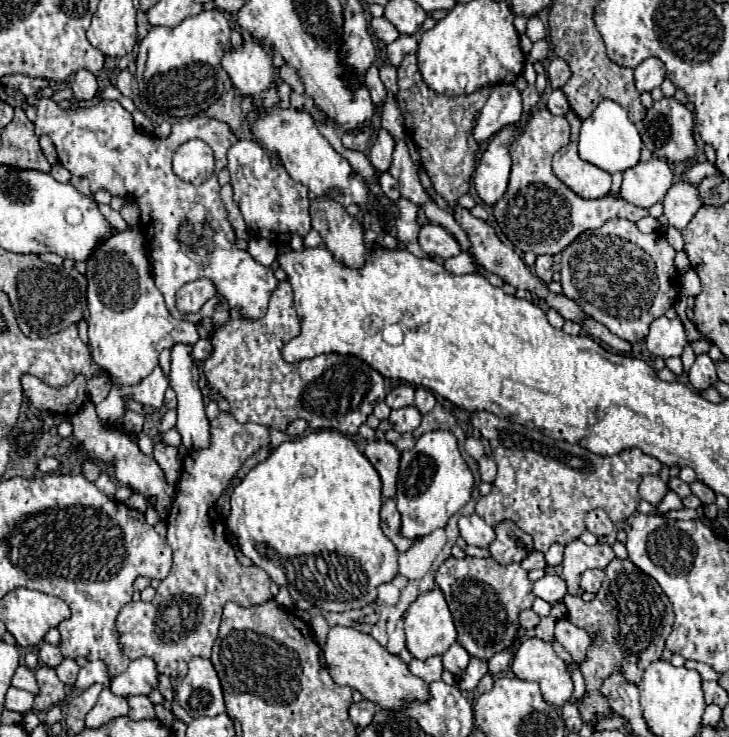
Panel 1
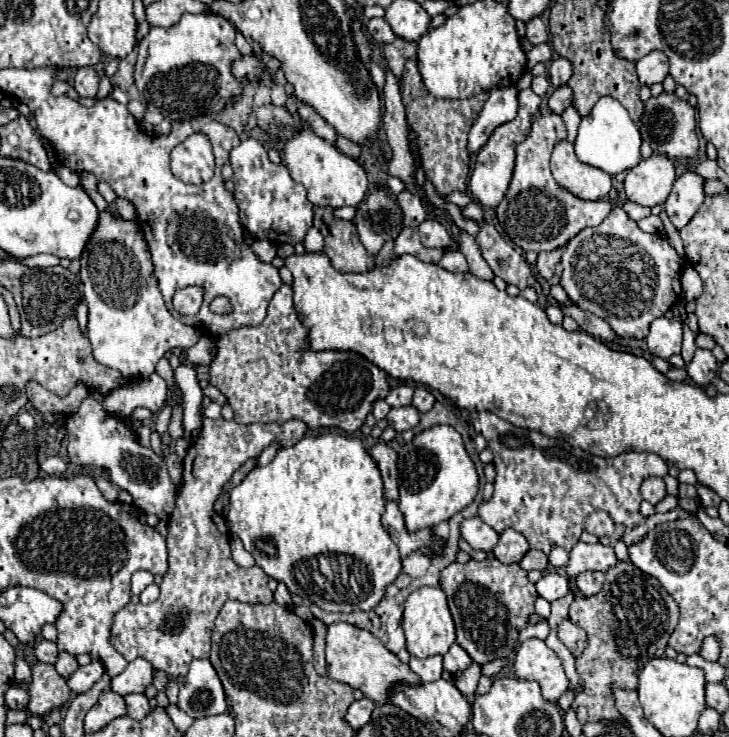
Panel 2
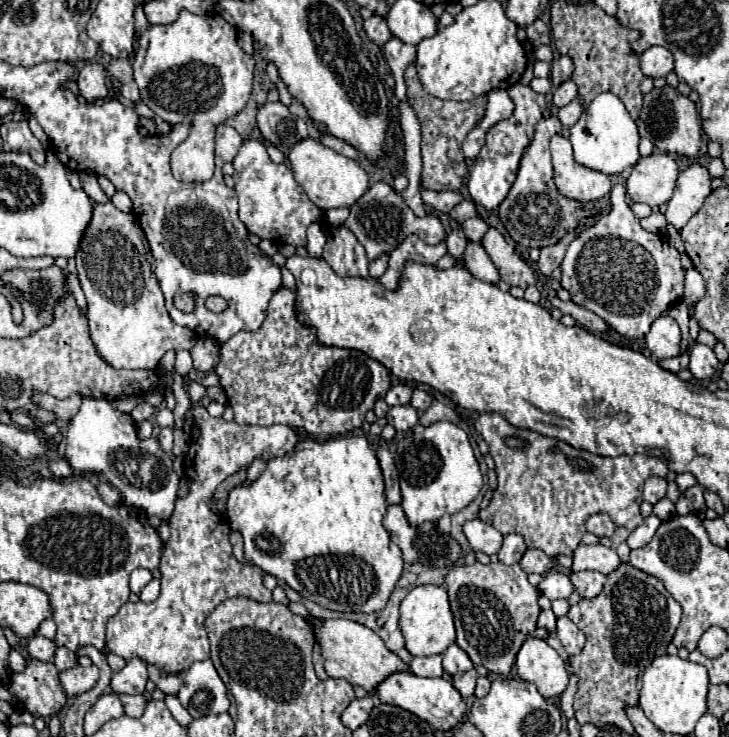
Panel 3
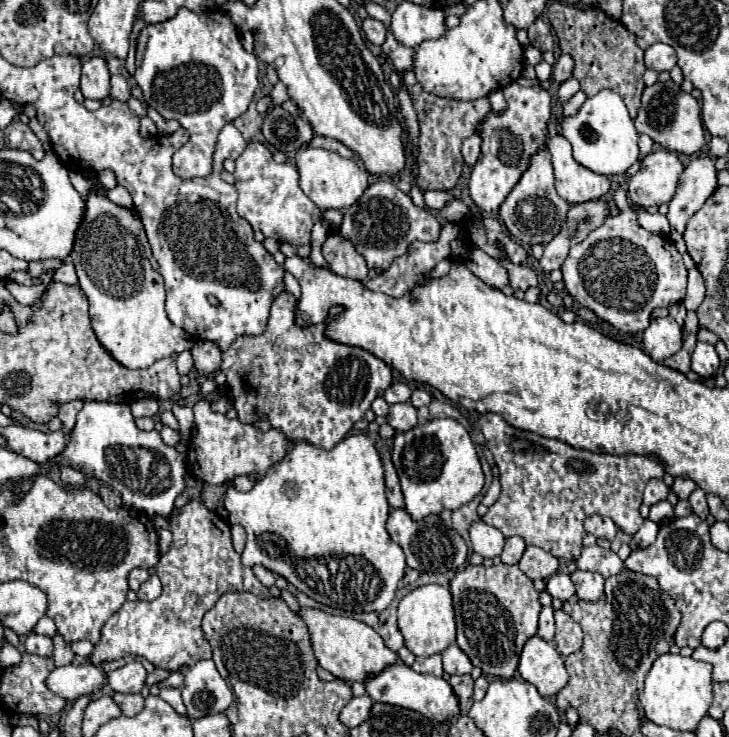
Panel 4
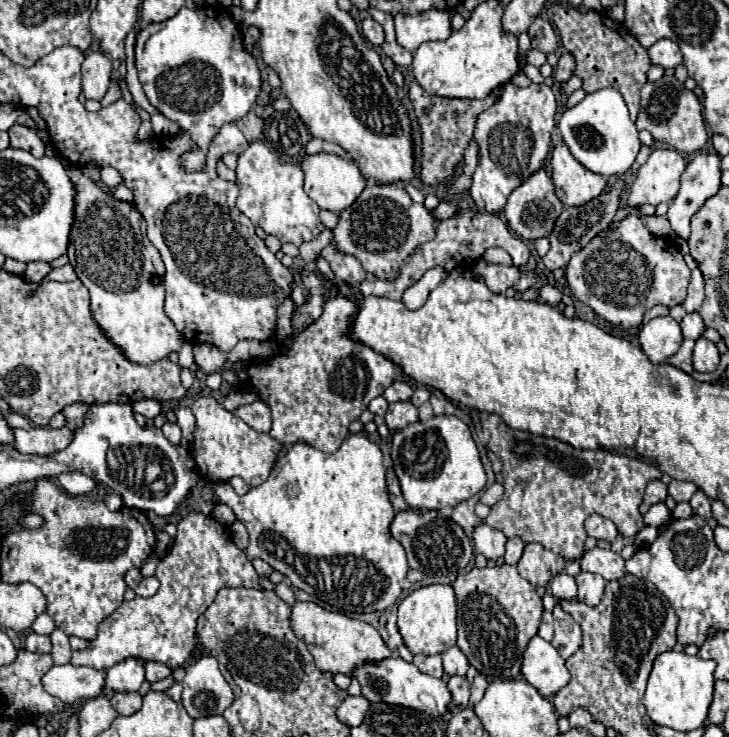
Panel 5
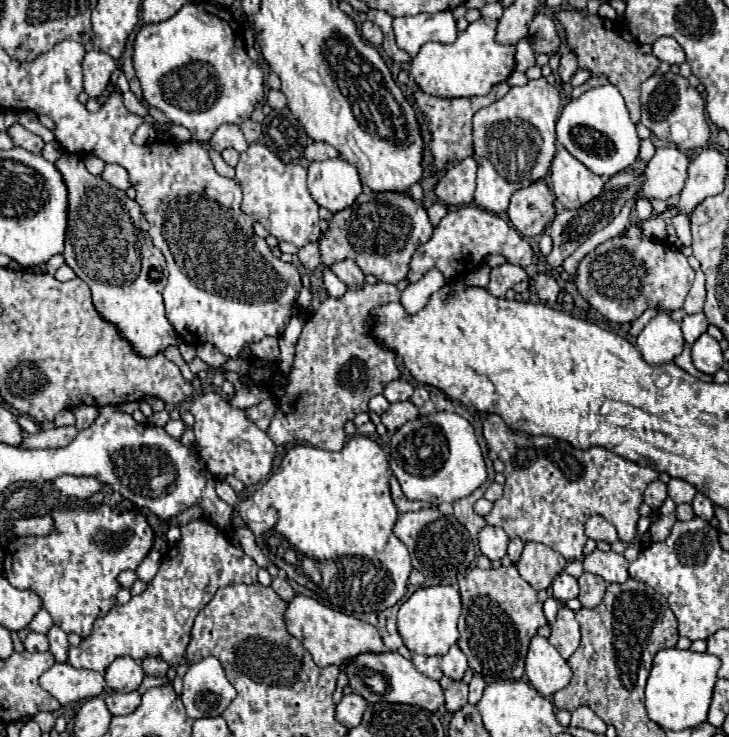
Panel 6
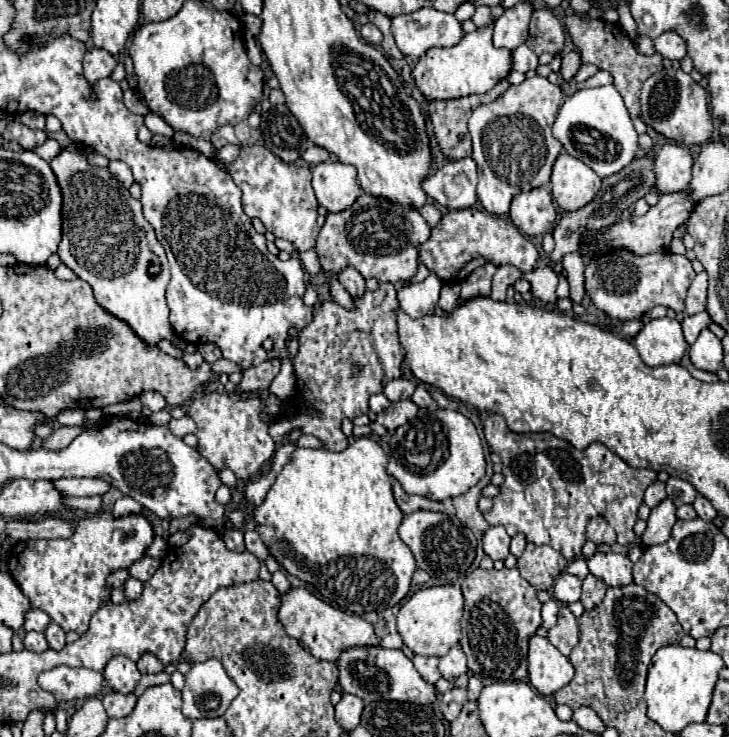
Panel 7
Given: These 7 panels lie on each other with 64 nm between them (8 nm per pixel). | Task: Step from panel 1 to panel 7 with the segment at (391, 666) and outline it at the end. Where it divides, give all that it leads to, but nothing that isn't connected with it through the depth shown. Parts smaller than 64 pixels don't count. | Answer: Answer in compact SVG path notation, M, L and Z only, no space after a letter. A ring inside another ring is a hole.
M290 588L286 594L280 596L278 620L282 622L286 634L298 640L304 648L308 648L316 660L334 662L336 652L352 644L380 644L380 638L374 634L374 628L370 622L366 622L360 616L352 616L338 608L332 608L330 604L316 598L306 588Z

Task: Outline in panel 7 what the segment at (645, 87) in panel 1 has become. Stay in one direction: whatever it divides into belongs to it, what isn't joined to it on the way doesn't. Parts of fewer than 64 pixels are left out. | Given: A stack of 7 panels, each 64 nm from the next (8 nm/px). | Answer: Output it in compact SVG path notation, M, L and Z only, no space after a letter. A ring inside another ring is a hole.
M674 30L660 34L654 40L654 46L656 46L656 52L658 54L662 54L664 58L670 58L670 60L682 60L686 56L686 42Z

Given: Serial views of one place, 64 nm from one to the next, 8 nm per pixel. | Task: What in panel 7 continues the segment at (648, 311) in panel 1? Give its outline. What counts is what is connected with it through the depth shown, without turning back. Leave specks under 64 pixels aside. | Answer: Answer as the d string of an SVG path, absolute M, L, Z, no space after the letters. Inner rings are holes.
M612 252L598 256L586 264L586 294L592 302L616 320L634 320L654 306L666 306L674 312L684 310L684 298L694 280L692 264L686 256L674 252L660 252L650 256L632 256L632 252Z

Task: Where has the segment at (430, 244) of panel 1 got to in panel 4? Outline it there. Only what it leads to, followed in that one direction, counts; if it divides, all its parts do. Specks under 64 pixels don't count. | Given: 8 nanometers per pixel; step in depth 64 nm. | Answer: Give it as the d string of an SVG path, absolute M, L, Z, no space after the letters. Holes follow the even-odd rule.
M394 180L372 182L362 200L358 198L350 208L344 210L338 234L354 244L356 252L364 256L368 268L384 272L398 256L404 256L412 242L432 242L440 236L438 220L426 210L418 208L408 194L404 194Z

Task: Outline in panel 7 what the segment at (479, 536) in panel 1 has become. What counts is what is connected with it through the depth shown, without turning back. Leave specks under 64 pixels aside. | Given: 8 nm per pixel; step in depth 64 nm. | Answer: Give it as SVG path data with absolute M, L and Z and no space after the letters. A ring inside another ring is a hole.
M492 526L484 538L484 552L492 558L492 560L504 560L510 554L510 536L502 526Z

